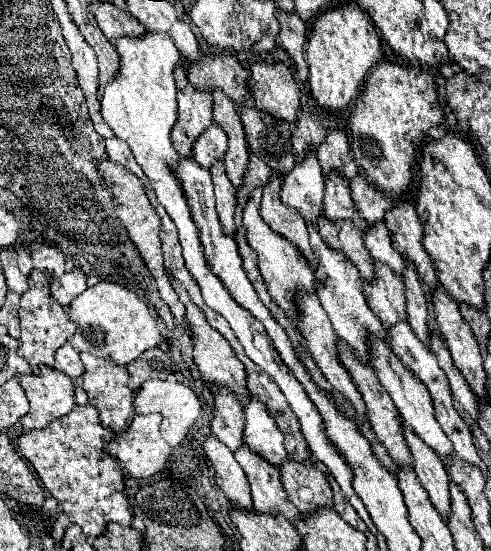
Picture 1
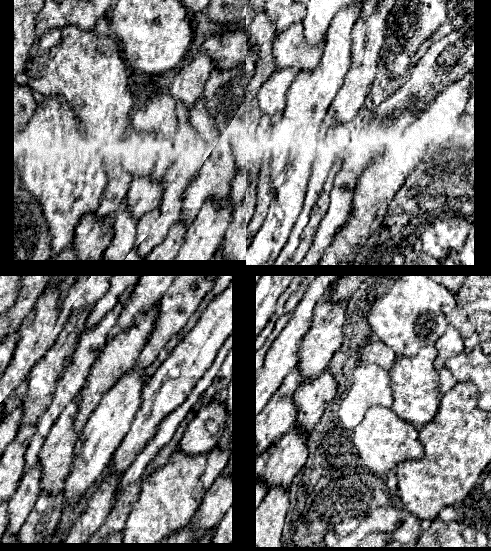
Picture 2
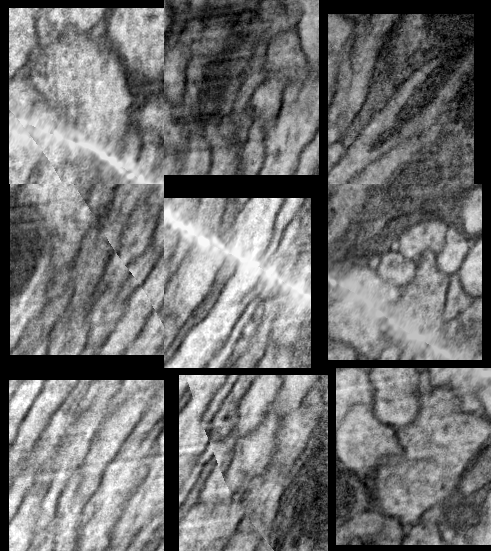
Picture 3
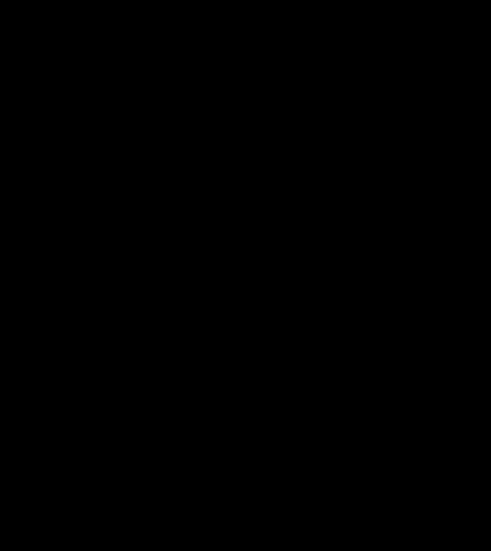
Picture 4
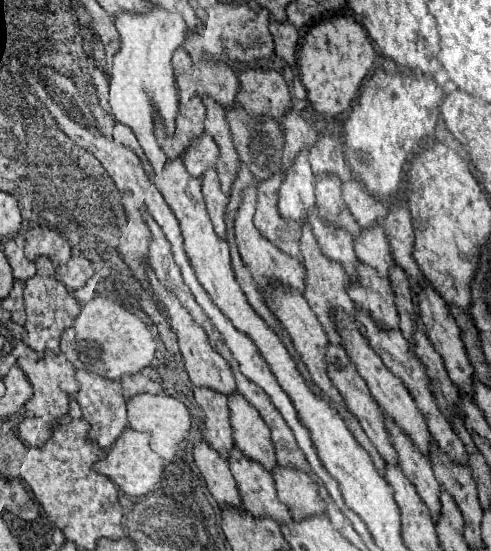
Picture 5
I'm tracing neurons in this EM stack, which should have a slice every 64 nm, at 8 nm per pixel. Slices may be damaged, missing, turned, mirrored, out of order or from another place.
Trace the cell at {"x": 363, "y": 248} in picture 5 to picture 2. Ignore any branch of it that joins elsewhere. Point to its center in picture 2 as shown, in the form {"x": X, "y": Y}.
{"x": 144, "y": 195}

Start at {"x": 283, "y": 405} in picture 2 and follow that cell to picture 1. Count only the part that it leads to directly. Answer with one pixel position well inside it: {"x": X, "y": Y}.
{"x": 268, "y": 495}

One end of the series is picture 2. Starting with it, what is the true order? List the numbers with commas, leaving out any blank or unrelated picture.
2, 3, 5, 1

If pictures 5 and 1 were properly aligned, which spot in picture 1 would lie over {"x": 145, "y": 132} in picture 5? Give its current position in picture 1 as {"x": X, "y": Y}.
{"x": 140, "y": 147}

